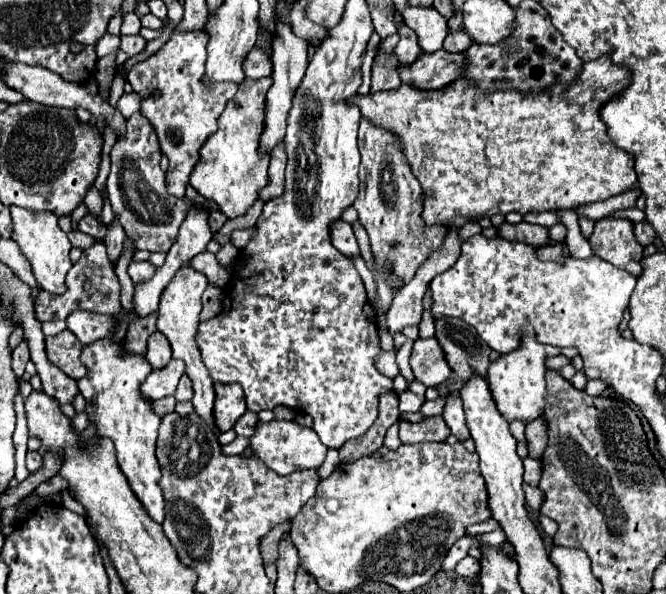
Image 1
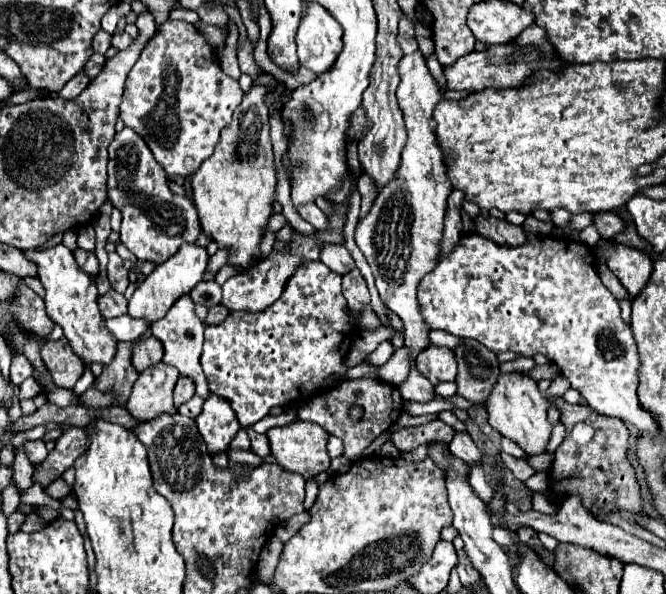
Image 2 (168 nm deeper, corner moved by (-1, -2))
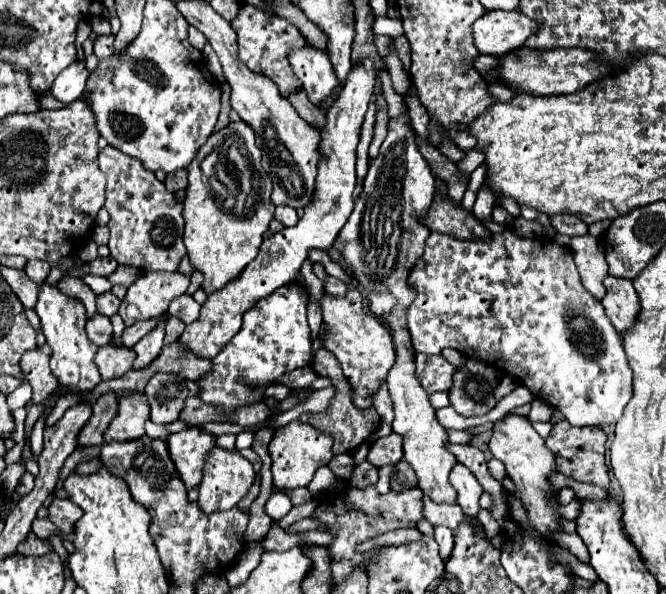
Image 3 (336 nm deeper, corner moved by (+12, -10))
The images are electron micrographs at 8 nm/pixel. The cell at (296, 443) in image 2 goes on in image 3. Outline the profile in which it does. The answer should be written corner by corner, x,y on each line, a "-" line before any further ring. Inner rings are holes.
294,420
288,426
274,430
274,436
268,444
268,454
272,458
274,486
278,490
280,488
294,490
294,488
300,488
300,486
308,486
310,480
314,478
316,470
332,460
332,438
318,432
316,428
302,424
300,420

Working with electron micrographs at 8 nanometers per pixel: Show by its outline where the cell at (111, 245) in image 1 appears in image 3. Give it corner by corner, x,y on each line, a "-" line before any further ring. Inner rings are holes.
104,292
98,296
98,312
104,316
112,316
118,312
120,306
120,298
114,296
112,292

